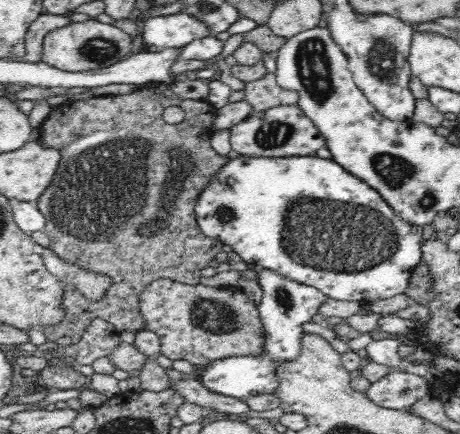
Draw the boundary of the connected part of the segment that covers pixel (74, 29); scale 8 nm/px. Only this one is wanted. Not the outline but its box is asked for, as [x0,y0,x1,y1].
[42,19,131,72]

